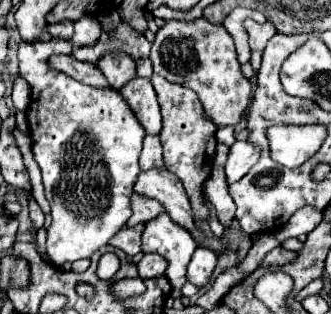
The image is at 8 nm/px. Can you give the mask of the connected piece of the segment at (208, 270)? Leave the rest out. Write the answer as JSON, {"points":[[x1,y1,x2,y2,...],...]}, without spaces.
{"points":[[197,247,189,261,189,267,187,267,187,279,191,283,195,283,199,289,203,289,213,275,215,263,217,263,217,255,211,249]]}

